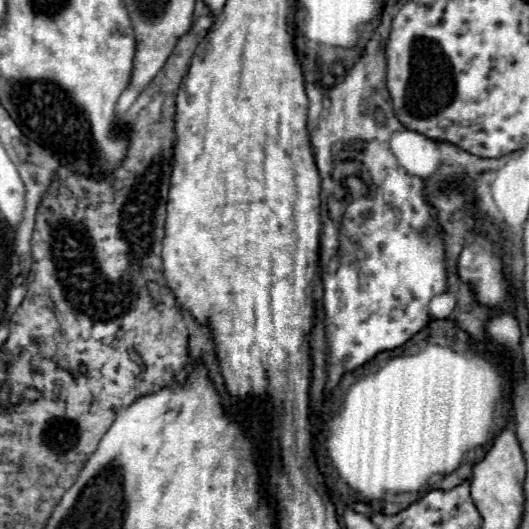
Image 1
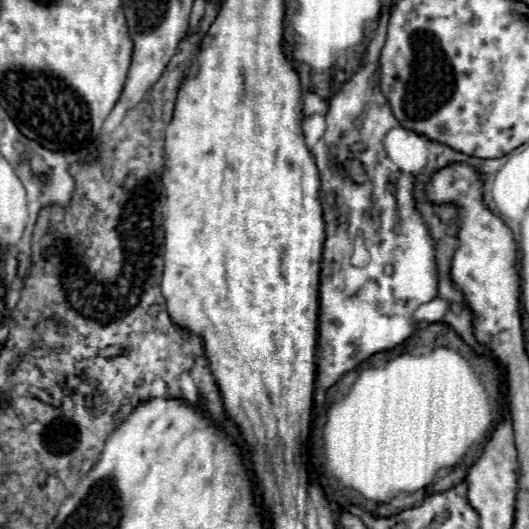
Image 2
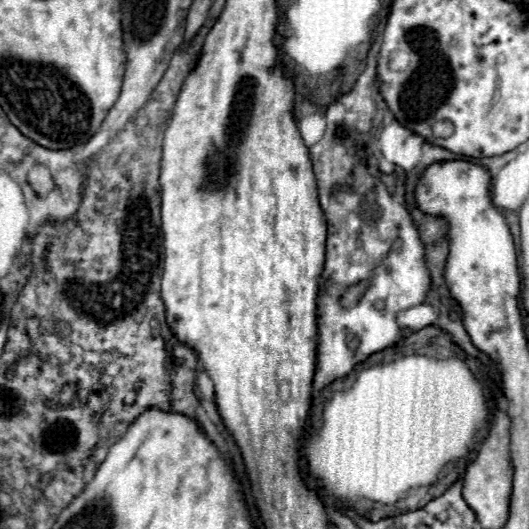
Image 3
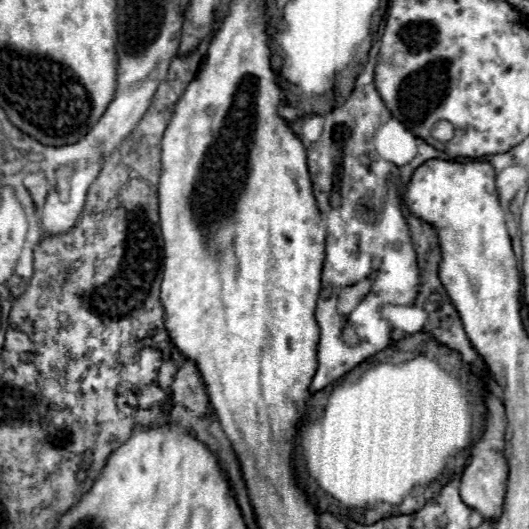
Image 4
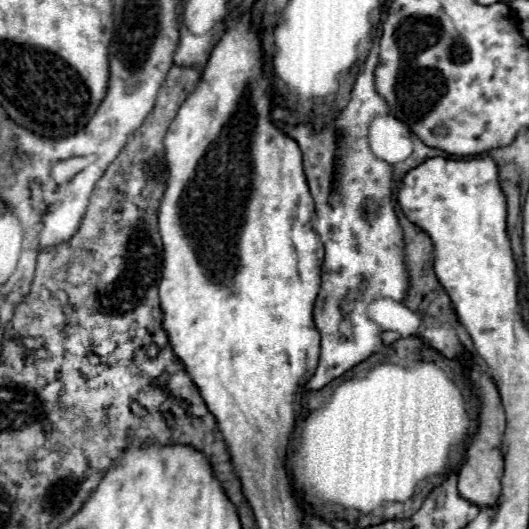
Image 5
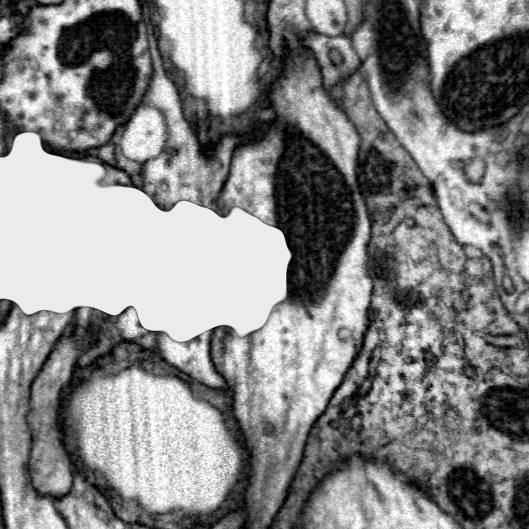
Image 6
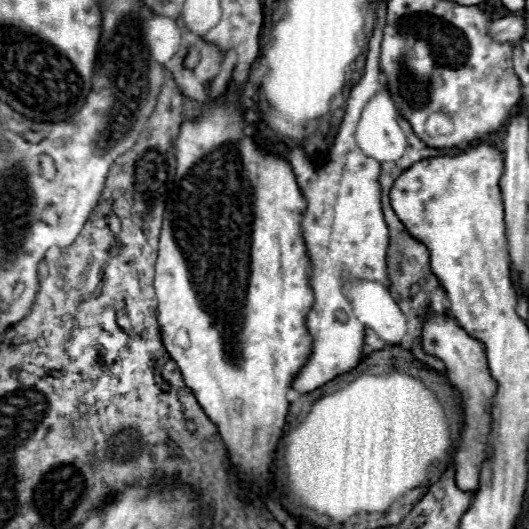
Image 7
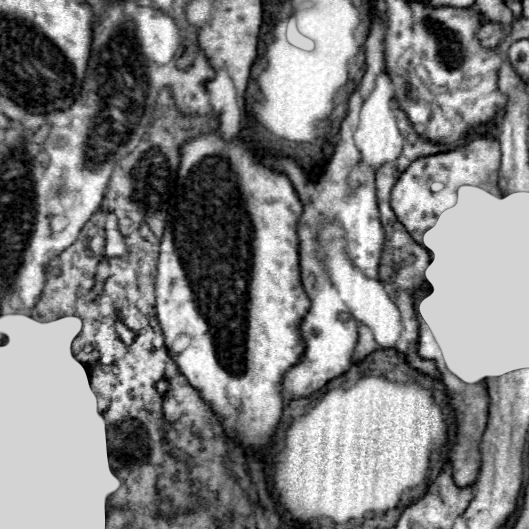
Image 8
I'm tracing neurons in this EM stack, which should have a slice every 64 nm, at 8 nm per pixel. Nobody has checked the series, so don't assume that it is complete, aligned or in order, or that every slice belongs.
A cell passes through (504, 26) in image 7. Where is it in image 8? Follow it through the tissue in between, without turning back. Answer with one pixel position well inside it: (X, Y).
(489, 35)

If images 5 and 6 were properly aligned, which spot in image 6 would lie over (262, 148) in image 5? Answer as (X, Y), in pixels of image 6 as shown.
(266, 148)

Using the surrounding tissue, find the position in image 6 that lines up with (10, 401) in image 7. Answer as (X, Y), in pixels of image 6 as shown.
(518, 401)

